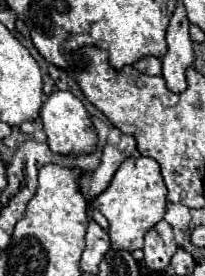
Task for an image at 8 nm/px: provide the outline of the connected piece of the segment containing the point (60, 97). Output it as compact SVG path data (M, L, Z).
M55 91L41 107L41 123L47 133L47 143L57 155L85 155L93 153L97 145L97 131L83 107L83 103L69 91Z

